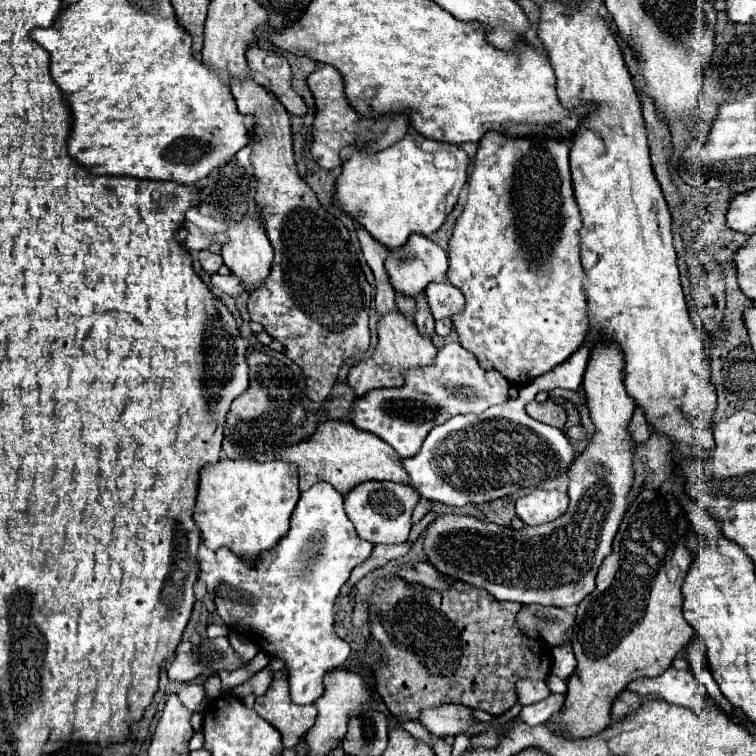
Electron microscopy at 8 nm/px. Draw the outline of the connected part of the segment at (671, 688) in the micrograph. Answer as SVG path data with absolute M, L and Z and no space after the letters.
M669 667L665 673L657 677L635 679L627 685L627 689L635 691L637 695L655 695L667 703L683 705L693 711L703 711L709 697L691 669L679 671L673 667Z

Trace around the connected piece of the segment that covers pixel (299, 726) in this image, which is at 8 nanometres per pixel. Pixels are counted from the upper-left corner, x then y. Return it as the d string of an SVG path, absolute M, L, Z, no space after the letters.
M275 679L267 693L257 697L255 711L281 733L285 749L293 749L317 717L313 705L295 705L291 701L287 679Z

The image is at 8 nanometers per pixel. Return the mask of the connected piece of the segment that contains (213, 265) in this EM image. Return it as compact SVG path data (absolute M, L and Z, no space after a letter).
M207 249L199 251L199 253L197 253L197 257L199 257L199 261L201 261L203 269L205 269L205 271L209 271L209 273L217 273L217 271L219 271L219 267L223 265L221 255L215 255L215 253L207 251Z

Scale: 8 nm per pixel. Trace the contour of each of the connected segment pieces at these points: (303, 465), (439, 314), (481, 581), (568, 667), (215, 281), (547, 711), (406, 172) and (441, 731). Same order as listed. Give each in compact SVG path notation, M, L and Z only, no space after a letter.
M327 421L321 423L315 435L299 445L287 447L281 453L281 459L287 463L295 463L299 471L299 491L307 491L317 481L331 483L341 495L355 489L365 481L395 481L401 485L409 485L409 475L401 467L401 457L373 433L361 431L351 423L343 421Z
M447 281L443 283L431 283L427 289L427 301L429 301L429 309L433 313L435 319L443 319L443 317L451 317L457 311L463 309L465 299L461 295L461 291L453 285L449 285Z
M591 333L591 359L585 371L585 397L591 413L591 421L595 425L593 439L585 447L585 451L575 459L569 469L569 509L561 517L551 523L539 527L501 527L493 523L485 523L471 515L453 515L445 513L437 517L423 535L423 551L427 561L443 575L451 579L459 579L469 583L475 589L485 589L497 601L515 601L519 605L551 605L551 607L567 607L583 601L589 593L595 591L595 575L601 561L609 555L613 537L619 531L621 519L629 507L629 491L633 485L633 441L629 435L629 421L635 411L635 401L627 395L623 385L623 351L621 347L603 337Z
M567 639L561 645L563 647L555 647L553 649L553 667L551 667L551 673L561 677L561 679L569 679L573 675L573 671L575 671L575 655L573 655Z
M213 277L211 287L215 287L217 291L223 291L223 293L229 293L233 297L241 295L241 291L245 289L241 285L241 279L235 279L235 277Z
M551 693L547 699L535 703L535 705L529 705L529 707L523 707L519 717L521 721L525 721L527 725L539 725L543 721L549 721L551 715L555 715L565 703L565 695L557 695L557 693Z
M409 129L409 133L397 141L395 145L381 149L381 151L363 151L357 149L349 159L343 161L343 173L337 179L337 191L335 199L337 205L353 215L379 243L387 245L389 249L401 247L407 243L411 233L431 235L437 231L447 215L453 211L459 191L467 183L467 169L469 169L469 155L457 145L441 143L423 137L415 129Z
M437 705L427 707L419 715L419 723L435 737L457 735L469 727L473 721L471 709L465 705Z

